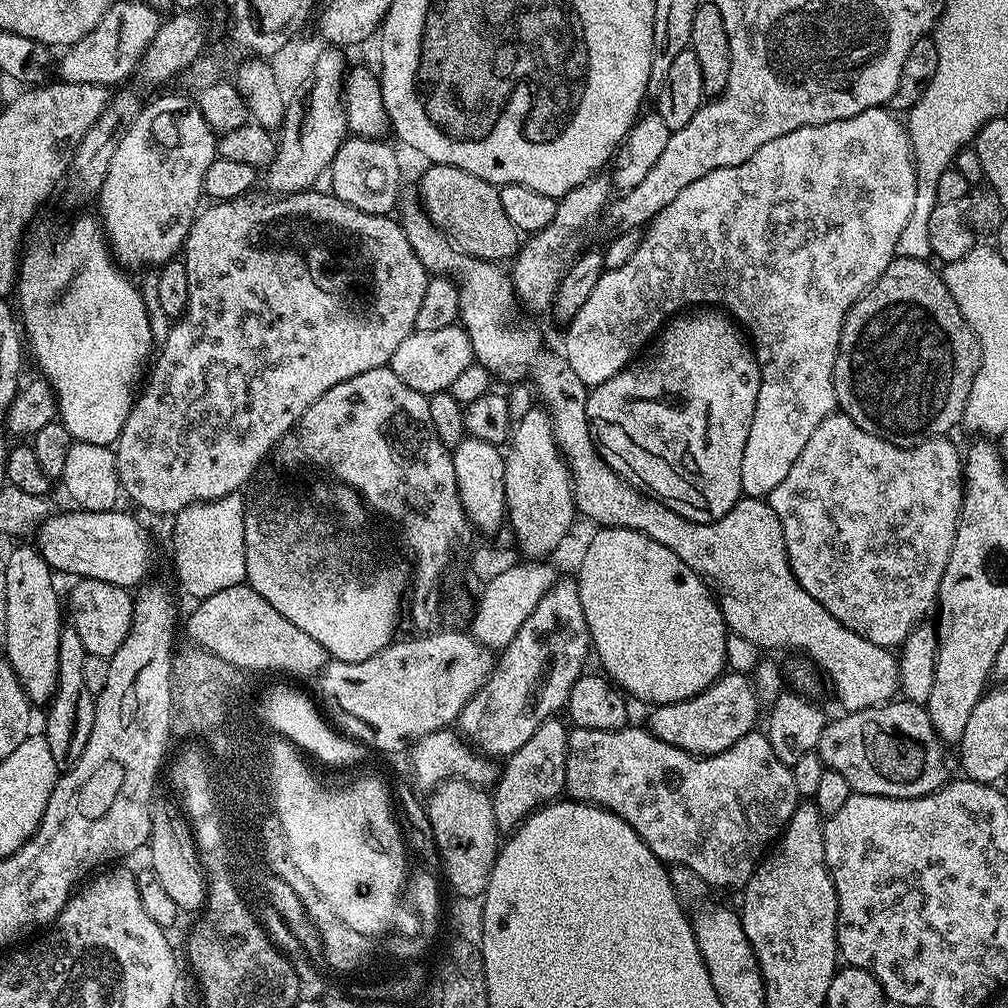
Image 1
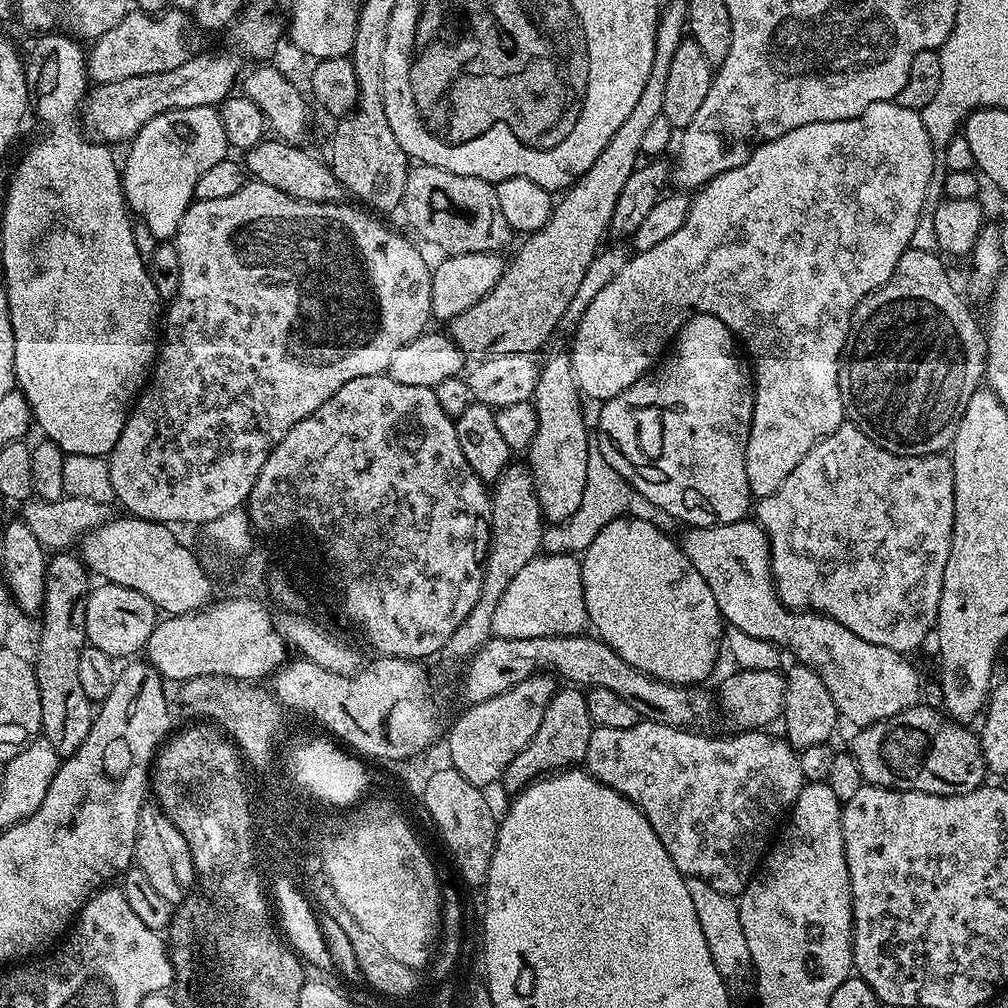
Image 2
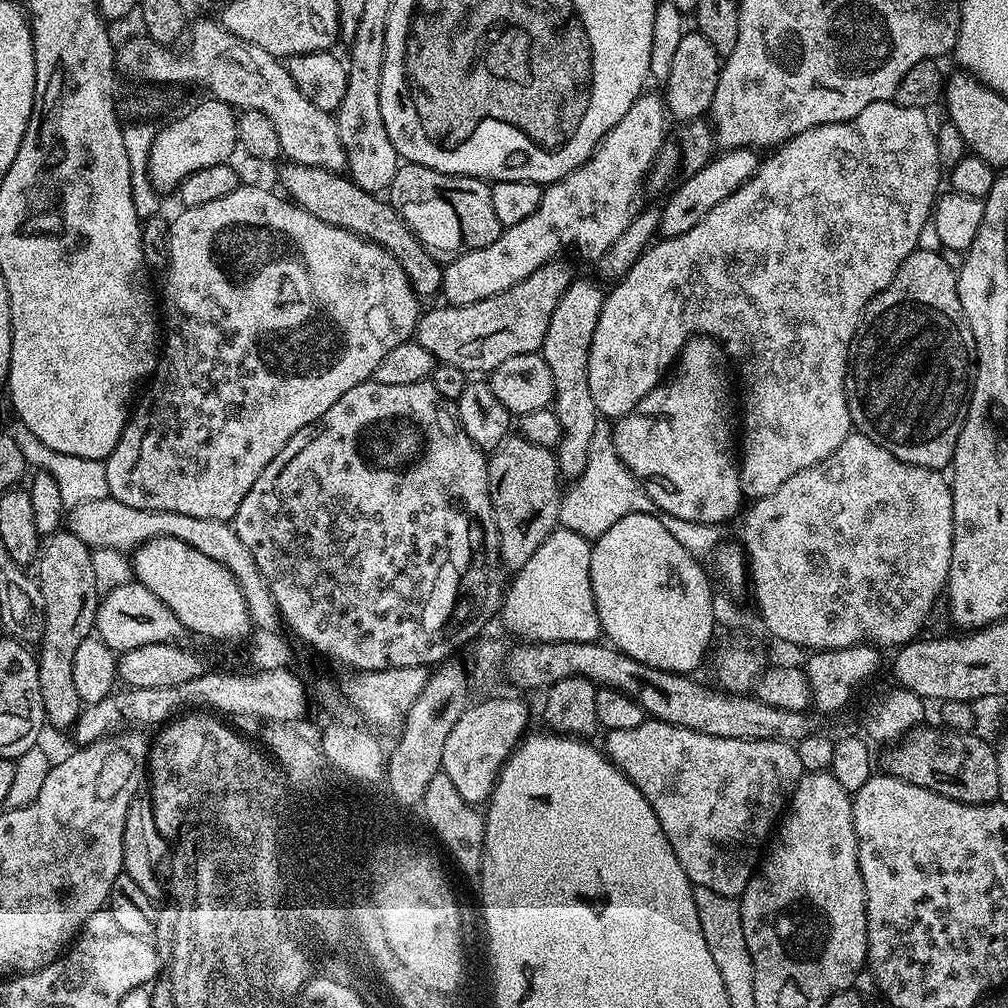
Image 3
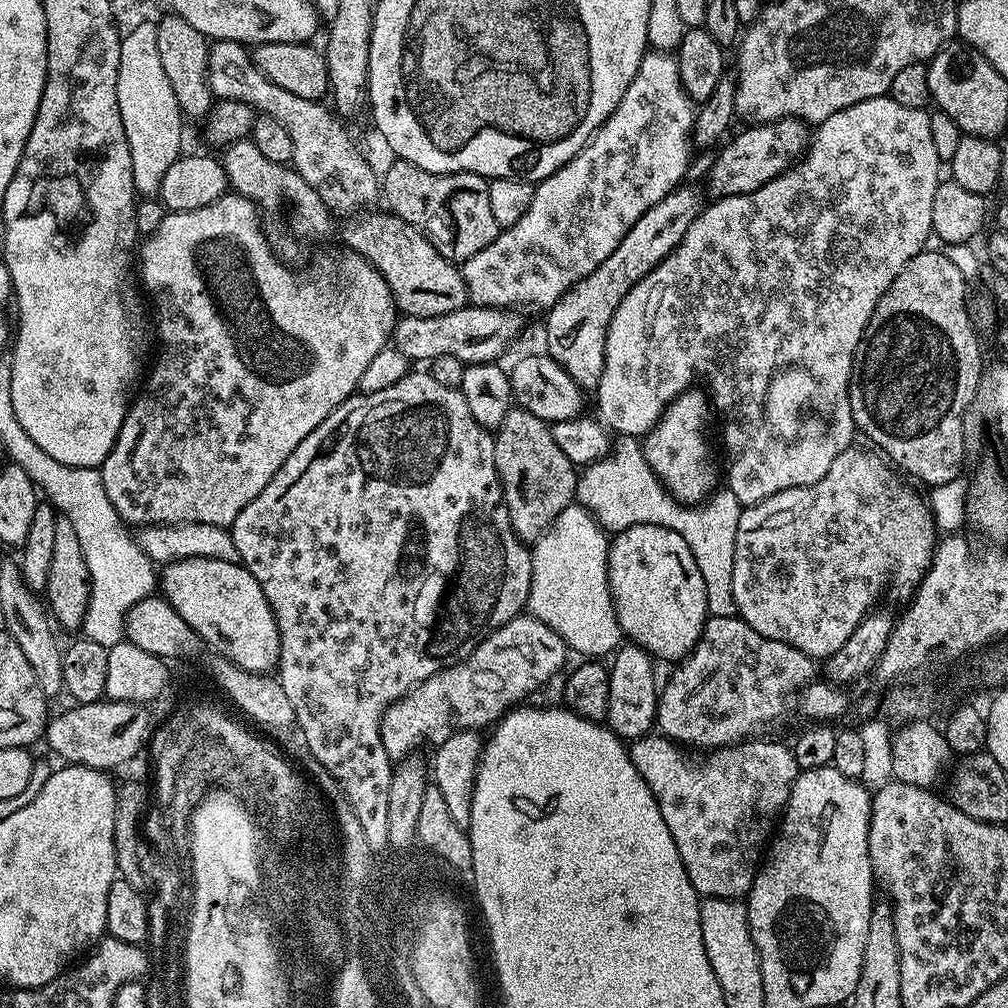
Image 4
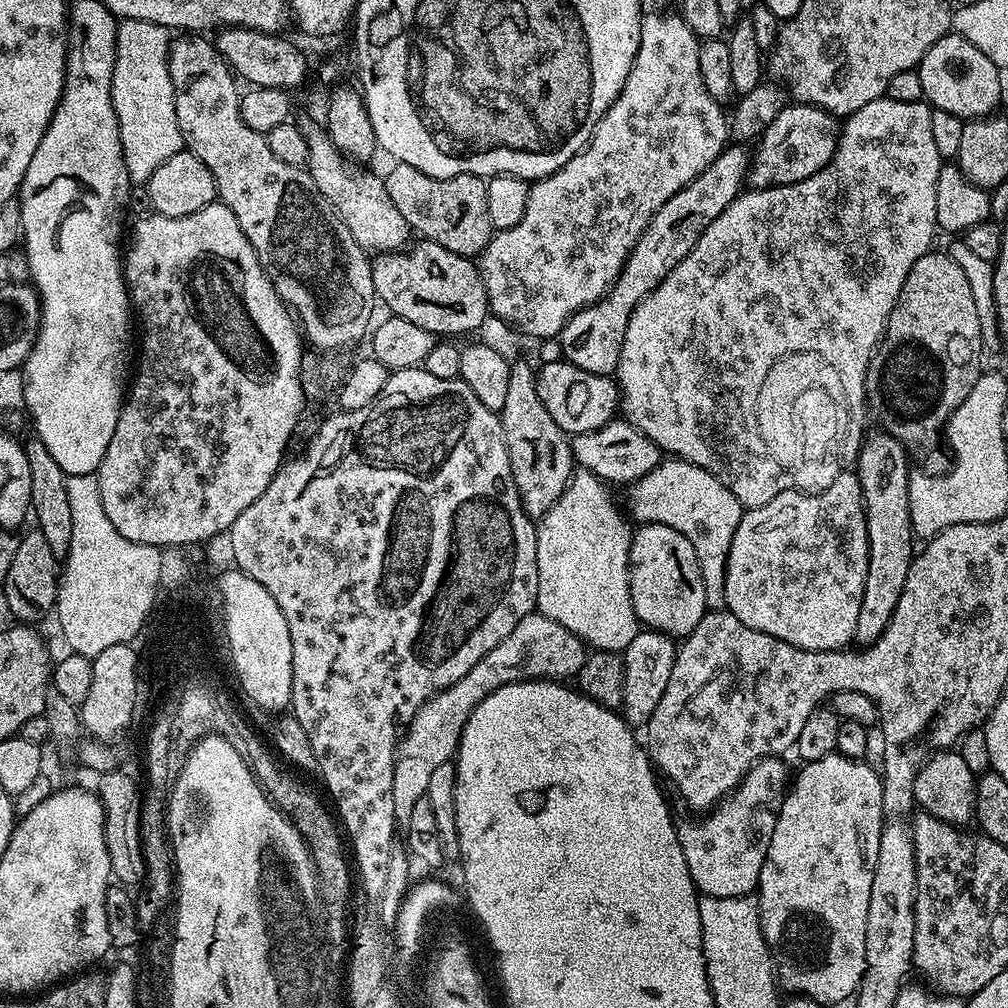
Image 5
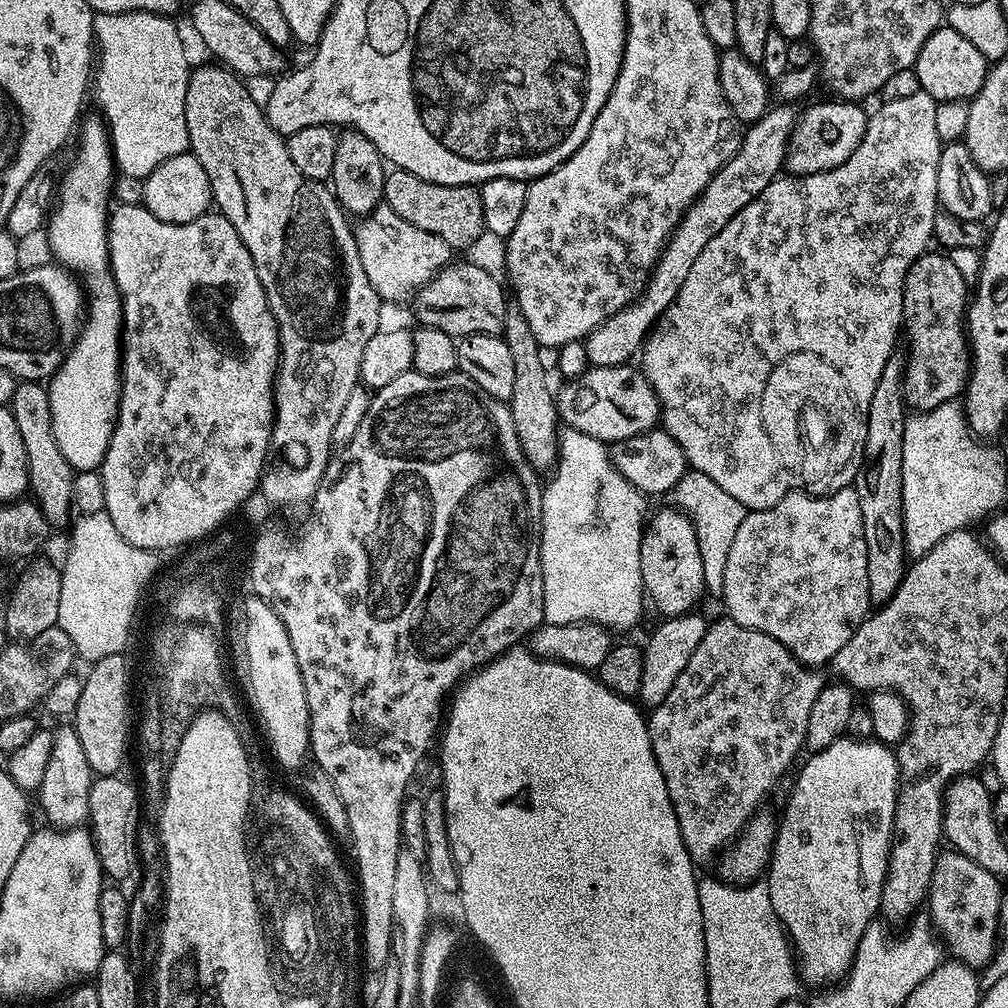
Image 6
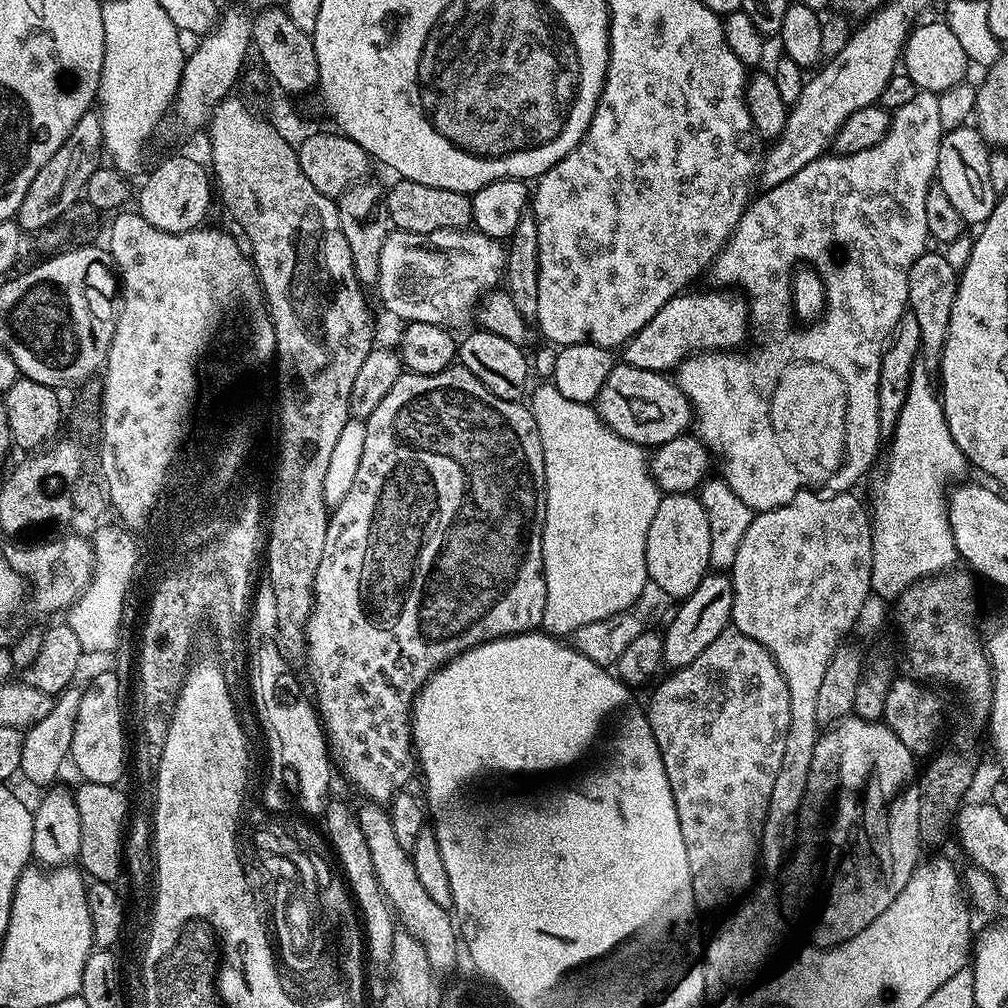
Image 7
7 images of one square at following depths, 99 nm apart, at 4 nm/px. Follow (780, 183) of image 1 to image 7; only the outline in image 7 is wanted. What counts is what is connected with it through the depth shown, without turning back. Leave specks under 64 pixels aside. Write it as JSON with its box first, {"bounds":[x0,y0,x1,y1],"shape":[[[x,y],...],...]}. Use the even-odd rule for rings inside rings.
{"bounds":[674,90,946,513],"shape":[[[917,90],[917,91],[916,91],[916,93],[915,93],[915,94],[914,94],[914,98],[910,98],[910,102],[906,102],[906,106],[902,106],[902,107],[901,107],[901,108],[898,108],[898,109],[895,109],[895,111],[893,111],[893,112],[892,112],[892,113],[891,113],[891,118],[892,118],[892,121],[891,121],[891,122],[890,122],[890,126],[889,126],[889,127],[888,127],[888,133],[887,133],[887,134],[886,134],[886,138],[882,138],[882,142],[878,142],[878,146],[870,146],[870,150],[858,150],[858,151],[857,151],[857,152],[855,152],[855,153],[854,153],[854,154],[823,154],[823,155],[821,155],[821,156],[819,156],[819,157],[818,157],[818,158],[817,158],[817,160],[814,160],[814,161],[812,161],[812,162],[810,162],[810,164],[809,164],[809,165],[807,165],[807,166],[806,166],[806,167],[805,167],[805,168],[804,168],[804,169],[802,169],[802,170],[799,170],[799,172],[797,172],[797,173],[796,173],[796,174],[794,174],[794,176],[793,176],[793,177],[792,177],[792,178],[787,178],[787,180],[786,180],[786,182],[782,182],[782,183],[781,183],[781,184],[779,184],[779,185],[778,185],[778,186],[774,186],[774,187],[773,187],[773,188],[770,188],[770,189],[767,189],[767,190],[764,190],[764,191],[761,191],[761,192],[760,192],[760,193],[759,193],[759,194],[760,194],[760,195],[761,195],[761,196],[760,196],[760,197],[758,197],[758,198],[757,198],[757,200],[756,200],[756,197],[755,197],[755,199],[753,199],[753,200],[752,200],[752,201],[751,201],[751,203],[749,203],[749,206],[748,206],[748,209],[747,209],[747,210],[746,210],[746,211],[744,211],[744,217],[743,217],[743,218],[741,218],[741,220],[740,220],[740,221],[739,221],[739,222],[738,222],[738,226],[737,226],[737,227],[736,227],[736,229],[735,229],[735,230],[734,230],[734,234],[733,234],[733,235],[732,235],[732,236],[731,236],[731,238],[730,238],[730,239],[729,239],[729,240],[728,240],[728,241],[726,241],[726,243],[724,243],[724,248],[723,248],[723,249],[722,249],[722,251],[721,251],[721,252],[719,252],[719,254],[717,254],[717,255],[716,255],[716,259],[715,259],[715,260],[713,260],[713,261],[712,261],[712,266],[711,266],[711,269],[710,269],[710,275],[712,275],[712,276],[713,276],[713,278],[714,278],[714,279],[716,279],[716,280],[717,280],[717,282],[718,282],[718,283],[720,283],[720,284],[717,284],[717,285],[720,285],[720,286],[735,286],[735,287],[736,287],[736,288],[737,288],[737,289],[739,289],[739,291],[740,291],[740,292],[741,292],[741,293],[743,293],[743,295],[744,295],[744,296],[745,296],[745,297],[746,297],[746,299],[747,299],[747,302],[748,302],[748,310],[749,310],[749,313],[750,313],[750,324],[751,324],[751,327],[752,327],[752,328],[753,328],[753,329],[754,329],[754,340],[755,340],[755,336],[756,336],[756,340],[757,340],[757,342],[758,342],[758,343],[760,343],[760,345],[758,345],[758,346],[757,346],[757,348],[752,348],[752,349],[750,349],[750,350],[749,350],[749,352],[748,352],[748,356],[747,356],[747,354],[746,354],[746,353],[744,353],[744,350],[725,350],[725,351],[723,351],[723,352],[697,352],[697,353],[695,353],[695,354],[693,354],[693,355],[690,355],[690,356],[688,356],[688,357],[686,357],[686,359],[684,359],[684,361],[683,361],[683,362],[681,362],[681,364],[679,364],[679,366],[678,366],[678,367],[677,367],[677,368],[676,368],[676,369],[675,369],[675,372],[674,372],[674,379],[675,379],[675,382],[676,382],[676,385],[677,385],[677,386],[678,386],[678,387],[680,387],[680,389],[681,389],[681,390],[682,390],[682,394],[686,394],[686,398],[687,398],[687,399],[688,399],[688,401],[690,401],[690,403],[692,403],[692,415],[693,415],[693,417],[694,417],[694,432],[695,432],[695,435],[696,435],[696,436],[697,436],[697,437],[698,437],[698,439],[700,439],[700,440],[701,440],[701,441],[702,441],[702,443],[704,443],[704,446],[705,446],[705,448],[707,448],[707,449],[708,449],[708,451],[709,451],[709,453],[712,453],[712,454],[715,454],[715,455],[716,455],[716,452],[717,452],[717,454],[718,454],[718,455],[720,455],[720,456],[721,456],[721,458],[722,458],[722,459],[724,459],[724,472],[722,472],[722,476],[723,476],[723,479],[725,479],[725,480],[727,480],[727,482],[728,482],[728,485],[729,485],[729,486],[730,486],[730,490],[734,490],[734,494],[738,494],[738,498],[742,498],[742,502],[746,502],[746,506],[750,506],[750,507],[751,507],[751,508],[752,508],[752,510],[753,510],[753,513],[757,513],[757,512],[768,512],[768,511],[770,511],[770,509],[771,509],[771,508],[781,508],[781,507],[782,507],[782,506],[783,506],[783,505],[784,505],[784,504],[788,504],[788,503],[790,503],[790,501],[791,501],[791,500],[793,500],[793,498],[795,498],[795,497],[796,497],[796,496],[797,496],[797,494],[798,494],[798,493],[799,493],[799,492],[801,492],[801,490],[802,490],[802,489],[801,489],[801,488],[800,488],[800,468],[798,468],[798,466],[800,466],[800,436],[804,436],[804,428],[802,428],[802,430],[800,430],[800,426],[798,426],[798,424],[796,424],[796,418],[798,418],[798,416],[800,416],[800,414],[804,414],[804,416],[806,416],[806,412],[804,412],[804,410],[800,410],[800,408],[802,408],[802,396],[800,396],[800,390],[798,390],[798,388],[800,388],[800,386],[808,386],[808,380],[810,380],[810,378],[814,378],[814,376],[820,376],[820,372],[810,372],[810,368],[814,368],[814,370],[822,370],[822,364],[830,364],[830,366],[834,366],[834,368],[838,368],[838,370],[842,370],[842,374],[844,374],[844,376],[846,376],[846,380],[848,380],[848,384],[850,384],[850,386],[856,386],[856,408],[858,408],[858,414],[860,414],[860,416],[862,416],[862,414],[866,414],[866,416],[878,416],[878,370],[879,370],[879,369],[880,369],[880,367],[881,367],[881,366],[882,366],[882,358],[883,358],[883,357],[884,357],[884,350],[885,350],[885,347],[886,347],[886,345],[887,345],[887,343],[888,343],[888,341],[889,341],[889,339],[890,339],[890,337],[891,337],[891,335],[892,335],[892,333],[893,333],[893,332],[895,332],[895,331],[896,331],[896,324],[897,324],[897,322],[898,322],[898,321],[899,321],[899,320],[900,320],[900,319],[901,319],[901,318],[902,318],[902,314],[903,314],[903,313],[904,313],[904,311],[906,311],[906,309],[907,309],[907,308],[908,308],[908,275],[909,275],[909,274],[910,274],[910,266],[914,266],[914,262],[915,262],[915,261],[916,261],[916,260],[917,260],[917,258],[918,258],[918,257],[920,257],[920,255],[922,255],[922,254],[923,254],[923,252],[925,252],[925,251],[926,251],[926,249],[927,249],[927,248],[928,248],[928,247],[929,247],[929,244],[930,244],[930,237],[929,237],[929,234],[928,234],[928,230],[927,230],[927,224],[926,224],[926,196],[927,196],[927,192],[928,192],[928,189],[929,189],[929,188],[931,188],[931,187],[932,187],[932,186],[933,186],[933,184],[934,184],[934,181],[935,181],[935,179],[936,179],[936,167],[937,167],[937,166],[938,166],[938,146],[939,146],[939,145],[940,145],[940,140],[941,140],[941,139],[942,139],[942,138],[943,138],[943,136],[944,136],[944,134],[945,134],[945,131],[946,131],[946,130],[945,130],[945,129],[944,129],[944,127],[943,127],[943,126],[942,126],[942,121],[941,121],[941,118],[940,118],[940,116],[939,116],[939,114],[938,114],[938,95],[937,95],[937,93],[935,93],[935,92],[925,92],[925,91],[923,91],[923,90]],[[801,262],[803,262],[803,263],[804,263],[804,264],[805,264],[805,265],[808,265],[808,266],[811,266],[811,267],[813,267],[813,268],[815,268],[815,270],[816,270],[816,272],[817,272],[817,273],[818,273],[818,275],[819,275],[819,276],[820,276],[820,277],[821,277],[821,278],[822,278],[822,282],[823,282],[823,283],[824,283],[824,312],[823,312],[823,314],[821,314],[821,316],[820,316],[820,318],[819,318],[819,320],[814,320],[814,321],[811,321],[811,323],[809,323],[809,324],[808,324],[808,325],[807,325],[807,326],[800,326],[800,327],[804,327],[804,328],[795,328],[795,326],[794,326],[794,325],[792,325],[792,320],[793,320],[793,321],[794,321],[794,307],[793,307],[793,303],[792,303],[792,277],[793,277],[793,275],[794,275],[794,269],[795,269],[795,268],[796,268],[796,267],[797,267],[797,265],[799,265],[799,264],[800,264],[800,263],[801,263]]]}

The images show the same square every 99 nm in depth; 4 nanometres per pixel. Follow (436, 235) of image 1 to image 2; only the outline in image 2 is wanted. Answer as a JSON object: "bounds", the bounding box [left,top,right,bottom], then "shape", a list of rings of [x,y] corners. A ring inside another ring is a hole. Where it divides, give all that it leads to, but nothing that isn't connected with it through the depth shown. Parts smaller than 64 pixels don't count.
{"bounds":[682,518,921,729],"shape":[[[745,518],[729,524],[715,524],[709,528],[689,527],[685,532],[688,533],[682,539],[682,547],[686,558],[690,558],[690,562],[694,562],[694,570],[706,578],[725,625],[742,630],[753,638],[768,640],[785,653],[792,652],[793,661],[810,666],[810,670],[822,678],[826,690],[830,690],[830,698],[834,698],[834,706],[841,721],[849,720],[856,724],[857,729],[861,729],[867,724],[894,718],[894,714],[921,703],[920,676],[905,653],[890,650],[890,646],[866,642],[852,630],[846,630],[846,626],[820,612],[785,608],[784,603],[776,597],[776,583],[772,581],[772,555],[768,535],[755,519]]]}

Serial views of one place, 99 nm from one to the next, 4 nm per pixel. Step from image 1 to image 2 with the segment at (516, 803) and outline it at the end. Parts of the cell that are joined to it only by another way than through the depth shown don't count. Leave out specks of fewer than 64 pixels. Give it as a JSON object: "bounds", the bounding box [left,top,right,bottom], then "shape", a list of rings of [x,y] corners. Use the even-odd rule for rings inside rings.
{"bounds":[502,686,594,794],"shape":[[[564,686],[552,695],[546,706],[546,714],[542,714],[542,726],[530,738],[530,742],[506,766],[502,777],[502,785],[508,794],[522,791],[527,784],[557,770],[567,770],[579,765],[586,758],[586,750],[590,746],[590,734],[594,725],[588,709],[588,697],[579,687]]]}

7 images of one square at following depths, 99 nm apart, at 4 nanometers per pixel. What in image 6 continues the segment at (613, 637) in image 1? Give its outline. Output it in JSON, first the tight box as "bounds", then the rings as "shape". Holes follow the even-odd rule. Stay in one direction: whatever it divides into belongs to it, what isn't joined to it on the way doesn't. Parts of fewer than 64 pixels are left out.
{"bounds":[642,506,705,617],"shape":[[[667,506],[661,512],[647,517],[642,538],[642,582],[647,599],[661,613],[661,617],[683,616],[691,613],[692,608],[705,595],[704,579],[702,578],[702,554],[698,554],[698,538],[694,534],[694,526],[686,513],[675,506]]]}

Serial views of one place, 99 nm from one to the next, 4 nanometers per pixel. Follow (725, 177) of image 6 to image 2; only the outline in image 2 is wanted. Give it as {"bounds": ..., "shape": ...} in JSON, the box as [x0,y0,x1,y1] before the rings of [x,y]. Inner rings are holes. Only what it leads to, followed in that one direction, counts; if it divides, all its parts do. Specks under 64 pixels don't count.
{"bounds":[526,351,590,522],"shape":[[[567,351],[556,352],[548,361],[543,361],[534,397],[538,430],[526,453],[526,467],[532,474],[532,487],[536,489],[540,509],[548,522],[568,520],[570,514],[578,510],[582,490],[586,490],[586,458],[590,437],[580,400],[582,393],[572,373],[571,355]]]}

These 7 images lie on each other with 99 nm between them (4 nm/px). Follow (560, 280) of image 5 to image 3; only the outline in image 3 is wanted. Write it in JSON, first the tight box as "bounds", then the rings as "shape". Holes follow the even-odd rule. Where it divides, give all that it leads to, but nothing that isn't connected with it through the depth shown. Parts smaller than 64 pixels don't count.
{"bounds":[442,94,670,304],"shape":[[[641,94],[637,98],[634,106],[626,110],[622,122],[618,122],[618,126],[614,126],[604,135],[599,146],[592,151],[591,158],[582,167],[574,169],[571,174],[547,185],[541,191],[538,210],[530,214],[530,218],[504,228],[500,236],[494,242],[490,242],[490,246],[461,252],[455,258],[449,259],[452,260],[449,264],[443,265],[442,296],[445,296],[448,304],[482,302],[482,298],[502,294],[502,290],[510,290],[510,286],[530,278],[534,270],[538,270],[544,264],[553,263],[559,257],[556,255],[563,250],[564,244],[572,243],[590,262],[596,262],[600,256],[606,254],[606,250],[614,245],[622,232],[630,226],[632,219],[637,216],[642,204],[640,188],[642,190],[645,187],[645,180],[670,128],[670,113],[663,99],[659,95],[648,95]]]}

